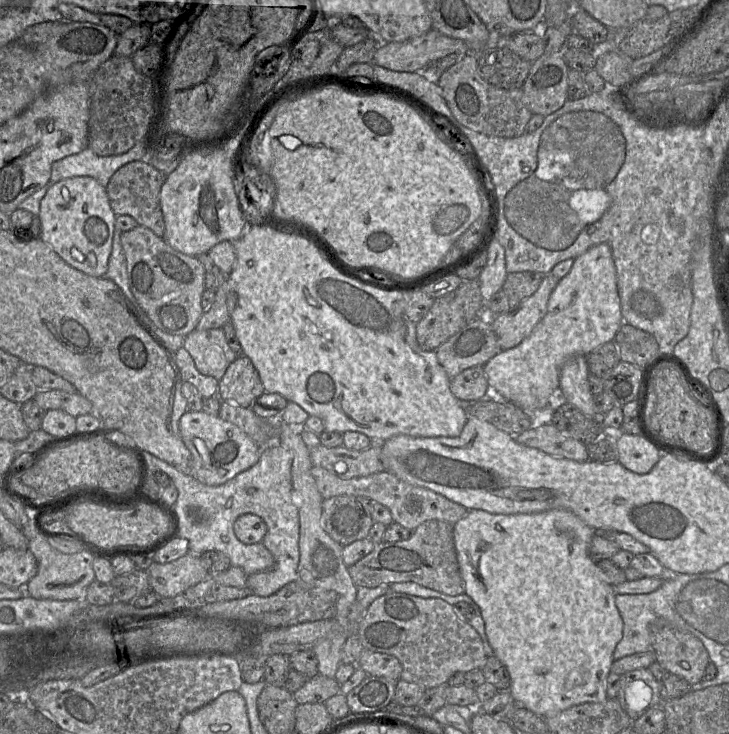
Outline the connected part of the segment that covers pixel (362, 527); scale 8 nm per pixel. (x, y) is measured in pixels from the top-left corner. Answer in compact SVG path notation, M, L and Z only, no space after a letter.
M349 495L324 499L323 528L342 547L367 538L374 523L372 502L367 497Z

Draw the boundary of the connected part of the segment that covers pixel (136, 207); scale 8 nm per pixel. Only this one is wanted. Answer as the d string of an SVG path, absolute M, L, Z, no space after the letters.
M146 158L120 167L106 186L110 205L115 215L128 215L135 219L138 225L147 227L157 236L162 237L165 224L160 206L160 190L166 177L149 164Z

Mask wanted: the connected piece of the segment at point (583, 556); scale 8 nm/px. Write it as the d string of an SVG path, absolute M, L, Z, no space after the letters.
M472 509L453 525L453 532L460 571L465 582L465 593L476 602L481 610L488 641L495 656L505 666L509 674L509 692L518 706L545 718L572 706L607 702L609 700L606 694L607 678L614 662L614 650L623 637L623 620L616 607L614 587L604 580L604 576L598 569L598 564L589 553L595 530L566 509L552 509L530 514L494 514Z

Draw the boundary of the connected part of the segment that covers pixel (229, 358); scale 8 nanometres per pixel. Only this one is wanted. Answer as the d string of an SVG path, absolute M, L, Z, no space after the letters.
M222 328L195 329L185 336L183 347L201 374L214 377L218 381L238 357L229 347Z

